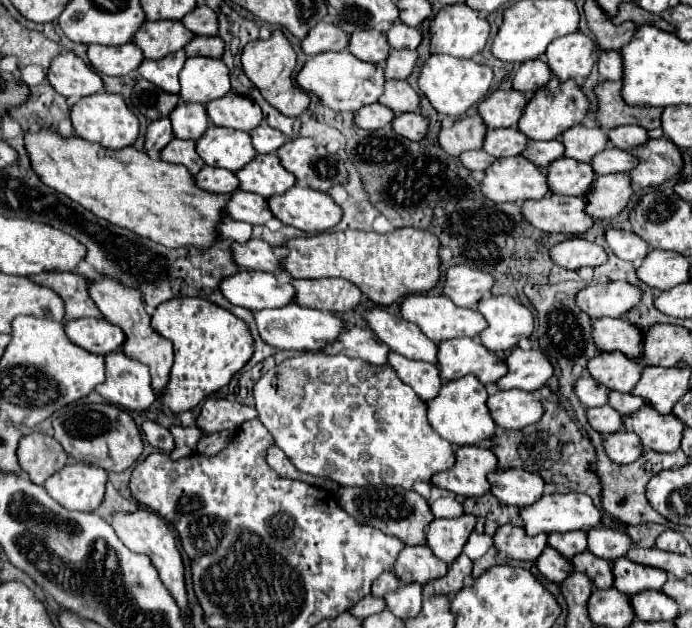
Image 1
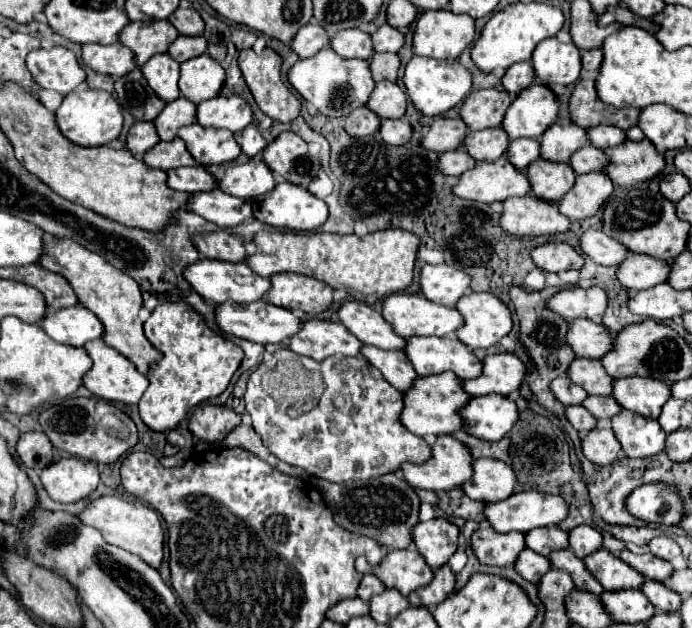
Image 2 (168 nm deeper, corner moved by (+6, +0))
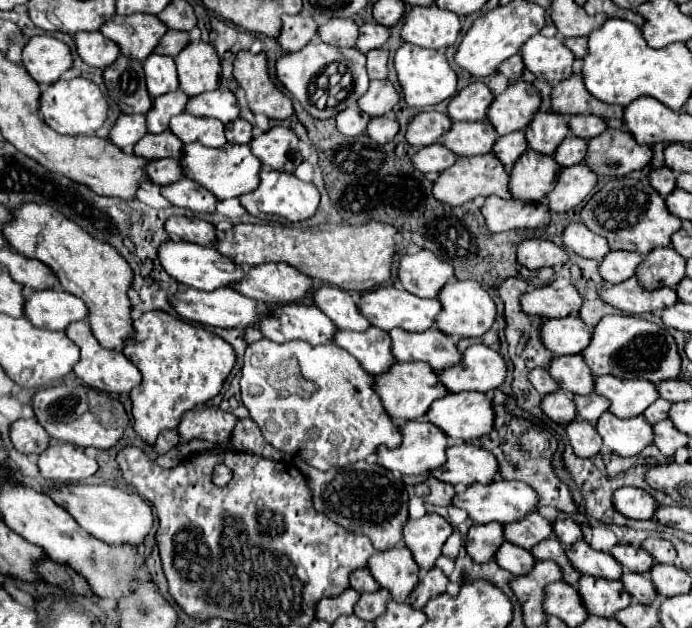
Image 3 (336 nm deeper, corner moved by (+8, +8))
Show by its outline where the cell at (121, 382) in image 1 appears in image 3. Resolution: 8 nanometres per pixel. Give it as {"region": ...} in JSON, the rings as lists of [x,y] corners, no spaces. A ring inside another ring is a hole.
{"region":[[[76,322],[74,326],[70,326],[70,330],[66,330],[68,338],[74,340],[78,344],[78,348],[82,350],[82,358],[80,362],[74,366],[74,372],[76,376],[88,384],[90,388],[94,390],[100,390],[100,392],[106,392],[106,394],[130,394],[136,386],[140,386],[142,382],[142,374],[140,370],[122,354],[122,352],[116,352],[116,350],[106,350],[98,344],[98,340],[94,338],[92,330],[90,330],[90,324],[88,322]]]}

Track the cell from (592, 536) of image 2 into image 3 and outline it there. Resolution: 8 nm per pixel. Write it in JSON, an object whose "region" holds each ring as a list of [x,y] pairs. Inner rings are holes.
{"region":[[[564,518],[564,520],[556,520],[554,524],[554,534],[558,536],[558,540],[564,546],[572,546],[574,542],[582,540],[582,528],[578,522],[574,522],[572,518]]]}

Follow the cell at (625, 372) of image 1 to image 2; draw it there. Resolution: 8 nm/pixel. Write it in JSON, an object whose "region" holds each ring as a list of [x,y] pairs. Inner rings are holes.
{"region":[[[576,358],[568,368],[568,378],[582,386],[588,394],[594,396],[610,396],[612,394],[612,378],[606,374],[600,360]]]}

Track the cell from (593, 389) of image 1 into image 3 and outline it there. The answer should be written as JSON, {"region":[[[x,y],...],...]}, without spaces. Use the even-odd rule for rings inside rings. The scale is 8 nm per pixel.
{"region":[[[536,368],[536,370],[532,370],[532,372],[528,374],[528,378],[530,378],[530,382],[534,384],[534,388],[536,388],[542,396],[560,390],[560,384],[558,384],[558,382],[544,370],[544,368]]]}

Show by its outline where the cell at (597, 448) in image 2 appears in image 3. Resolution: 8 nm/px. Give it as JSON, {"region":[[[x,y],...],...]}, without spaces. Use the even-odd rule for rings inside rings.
{"region":[[[574,420],[566,426],[570,444],[574,446],[574,454],[580,458],[592,458],[602,448],[602,436],[598,434],[596,426],[586,420]]]}

